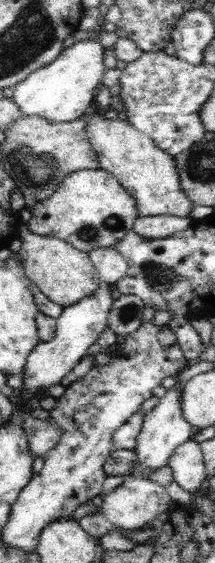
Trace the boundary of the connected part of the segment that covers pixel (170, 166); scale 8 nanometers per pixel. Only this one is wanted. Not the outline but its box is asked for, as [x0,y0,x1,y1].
[84,114,193,218]

